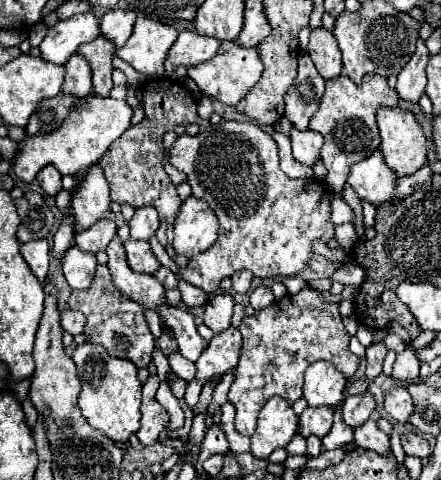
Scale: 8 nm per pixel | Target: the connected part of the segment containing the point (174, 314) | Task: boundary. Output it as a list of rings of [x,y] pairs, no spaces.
[[[168,303],[160,305],[160,317],[170,329],[174,329],[180,353],[190,361],[196,361],[200,357],[200,353],[208,347],[208,341],[198,335],[194,317],[188,311],[184,311],[180,307],[172,307]]]

